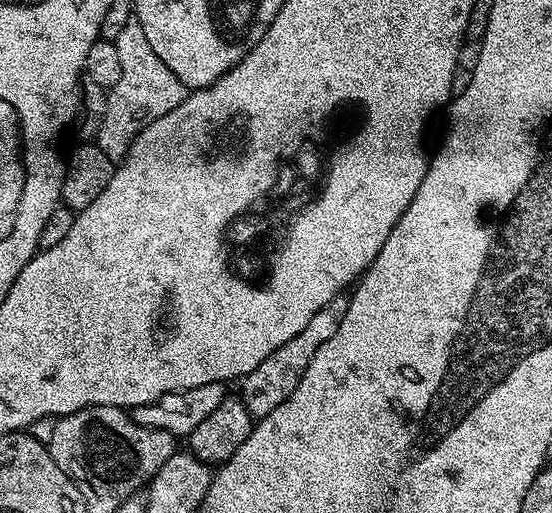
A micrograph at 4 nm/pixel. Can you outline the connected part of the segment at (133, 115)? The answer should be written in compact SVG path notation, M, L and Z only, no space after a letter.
M134 21L127 23L121 33L113 40L117 57L121 60L121 81L107 91L107 108L99 126L97 146L105 157L112 161L121 161L137 136L157 117L165 117L183 100L185 88L173 72L153 53L145 29Z

